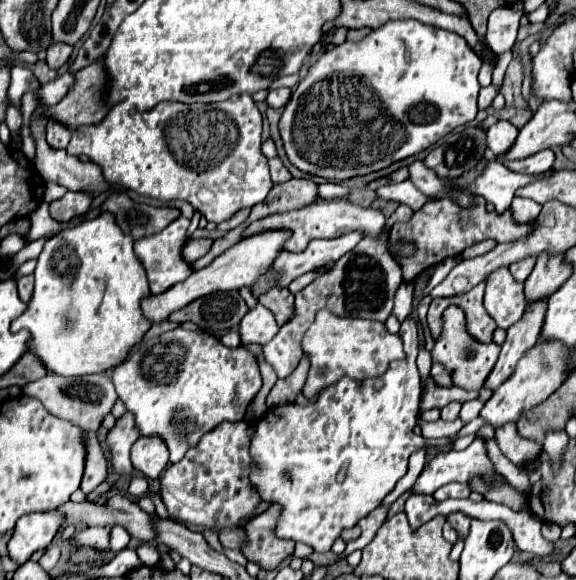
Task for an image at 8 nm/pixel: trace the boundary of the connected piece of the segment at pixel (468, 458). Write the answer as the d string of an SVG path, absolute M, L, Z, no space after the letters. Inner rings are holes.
M475 438L473 444L461 452L457 450L439 452L421 472L419 480L413 486L413 492L433 494L443 484L469 482L475 476L489 476L493 486L499 480L503 480L501 474L495 472L495 464L489 458L487 442L481 438Z

